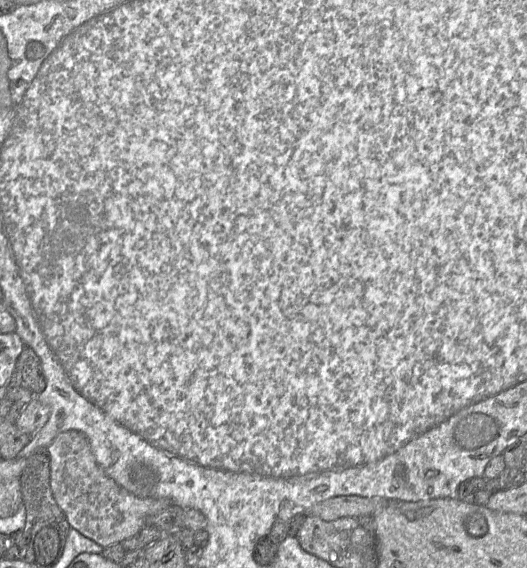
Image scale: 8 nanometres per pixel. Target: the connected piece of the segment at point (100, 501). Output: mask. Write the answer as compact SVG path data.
M78 430L59 433L47 447L53 497L70 526L105 548L138 536L146 518L173 503L164 498L140 498L119 486L96 462L86 436Z

